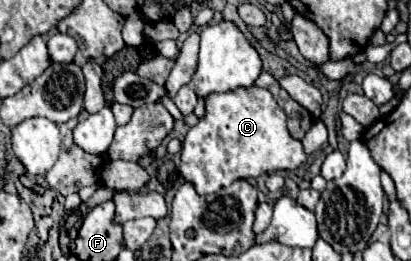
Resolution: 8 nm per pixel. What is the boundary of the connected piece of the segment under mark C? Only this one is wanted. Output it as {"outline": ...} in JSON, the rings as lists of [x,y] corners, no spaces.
{"outline":[[[213,94],[205,100],[205,118],[189,128],[181,148],[181,178],[195,186],[197,194],[213,194],[233,180],[257,178],[275,170],[295,170],[307,160],[299,140],[287,132],[287,118],[279,104],[229,102],[229,94]]]}

